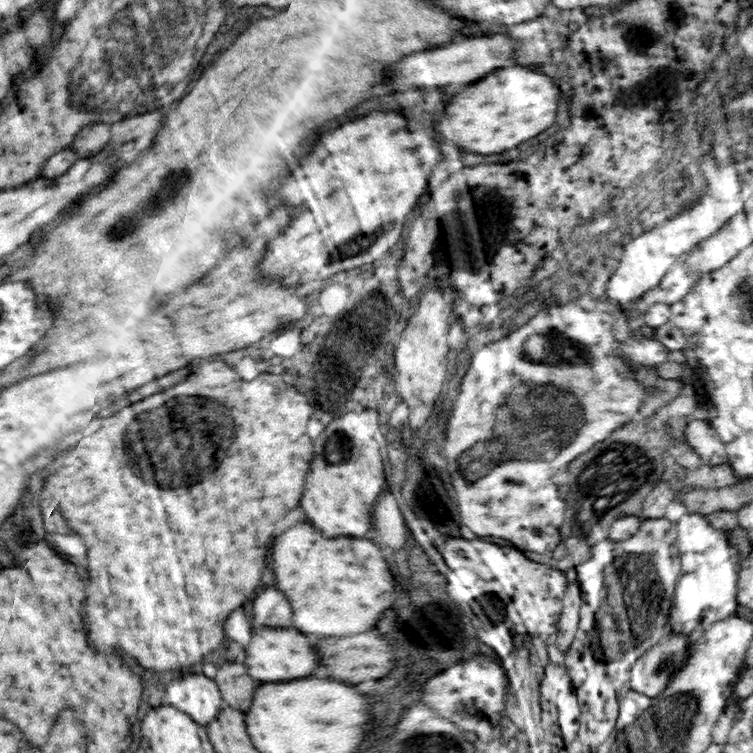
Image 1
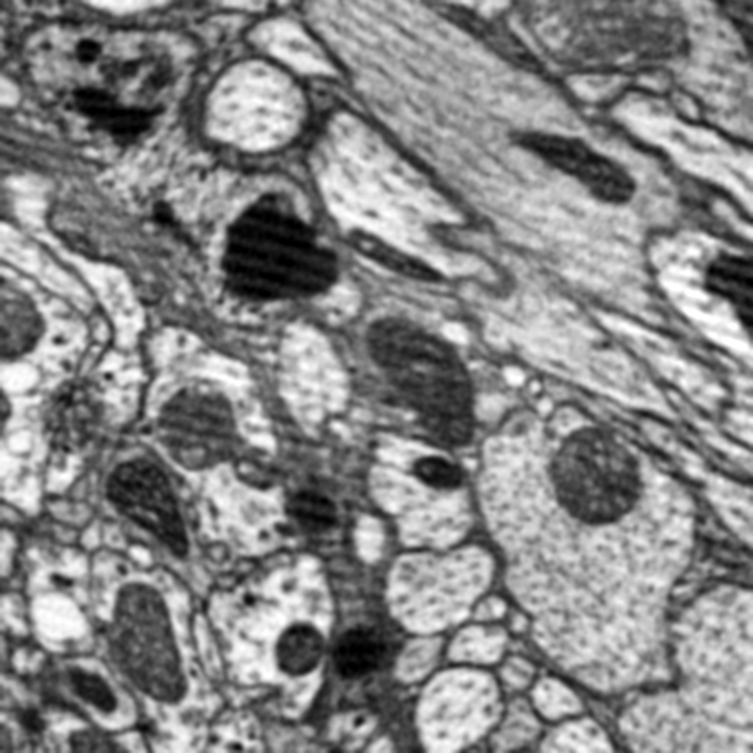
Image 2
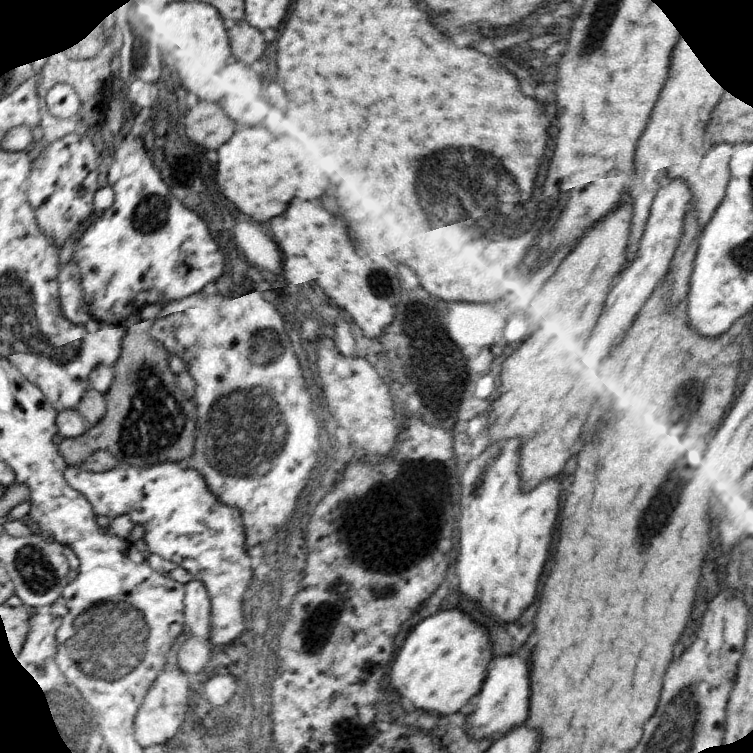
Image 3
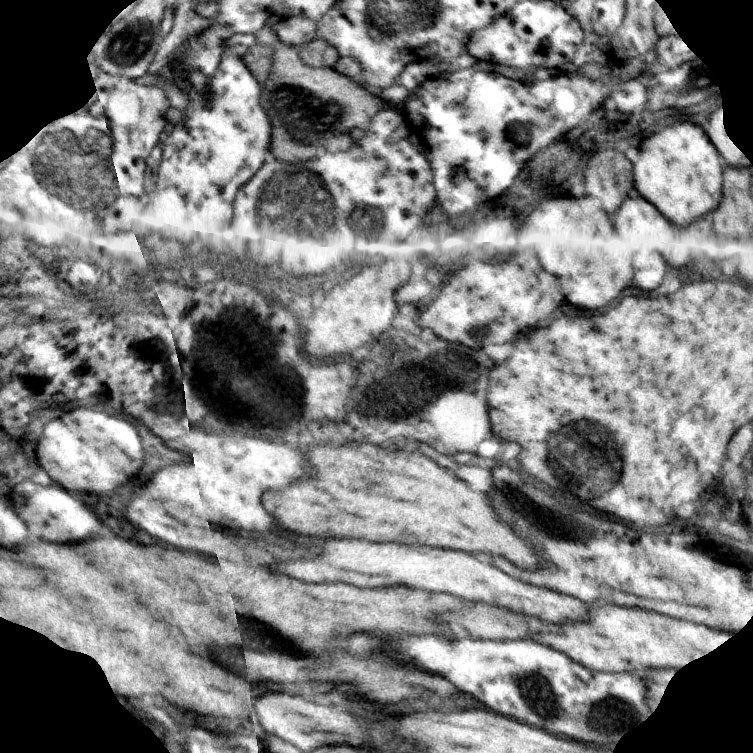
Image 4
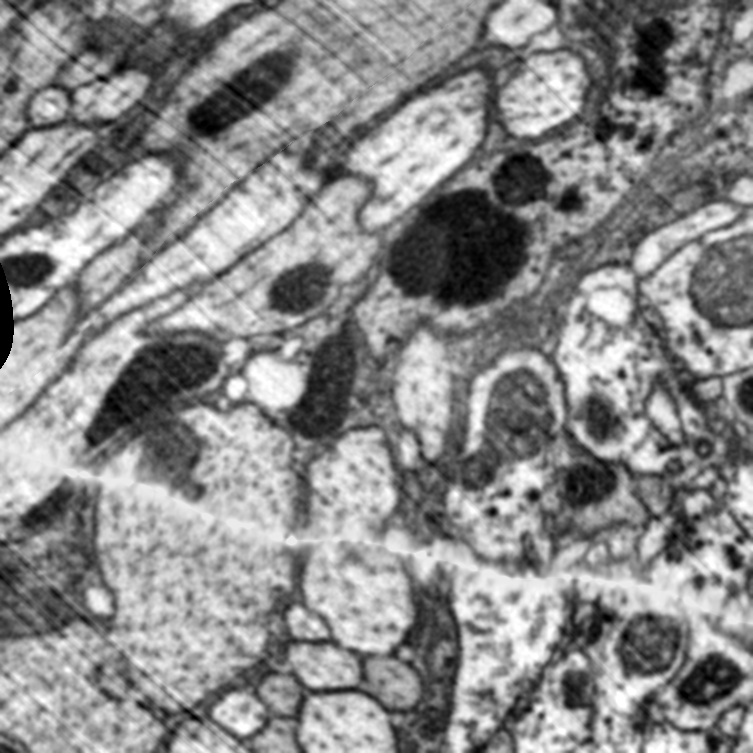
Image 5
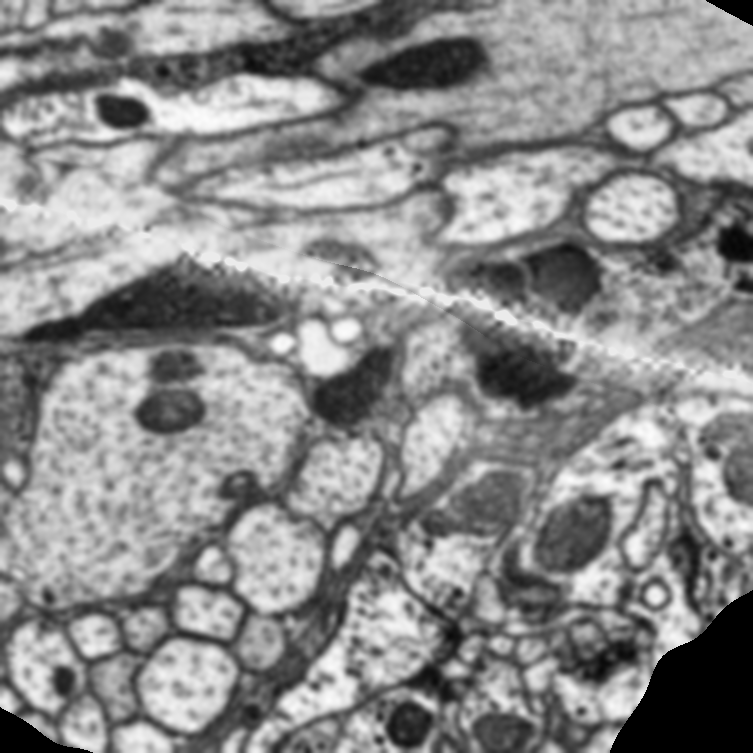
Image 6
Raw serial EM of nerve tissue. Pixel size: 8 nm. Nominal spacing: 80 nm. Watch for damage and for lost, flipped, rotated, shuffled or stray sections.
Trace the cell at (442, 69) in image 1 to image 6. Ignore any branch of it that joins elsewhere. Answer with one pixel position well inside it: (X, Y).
(640, 129)

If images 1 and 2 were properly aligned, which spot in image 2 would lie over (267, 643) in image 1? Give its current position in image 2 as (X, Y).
(494, 633)

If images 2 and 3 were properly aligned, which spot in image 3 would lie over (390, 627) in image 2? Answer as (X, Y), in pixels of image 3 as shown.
(214, 167)

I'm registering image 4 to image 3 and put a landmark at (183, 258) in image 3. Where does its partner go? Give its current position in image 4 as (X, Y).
(470, 172)

